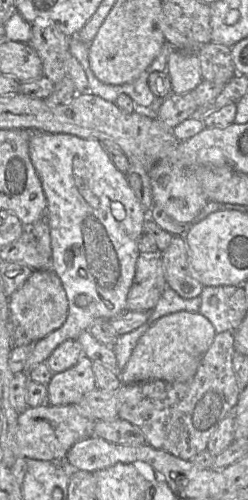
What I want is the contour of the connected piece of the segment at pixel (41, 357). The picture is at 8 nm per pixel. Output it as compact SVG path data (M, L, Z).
M32 133L29 139L29 156L47 201L45 217L51 237L51 270L62 282L69 310L65 323L59 329L33 343L33 351L26 362L25 372L46 362L63 342L68 339L76 340L82 332L88 331L95 319L111 320L127 311L127 295L140 256L138 241L143 234L144 221L148 218L148 211L142 207L130 187L126 174L115 167L100 141L66 133Z

